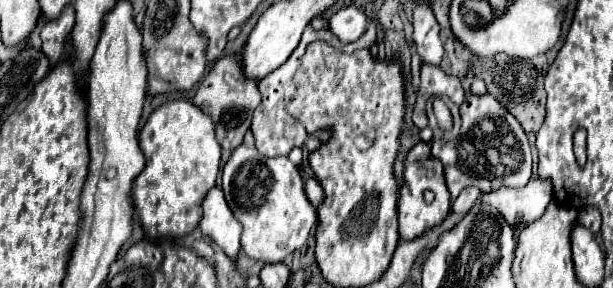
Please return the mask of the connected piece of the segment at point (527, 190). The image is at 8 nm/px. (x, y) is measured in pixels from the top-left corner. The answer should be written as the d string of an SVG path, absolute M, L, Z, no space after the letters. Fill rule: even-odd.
M535 177L523 189L501 189L489 195L481 195L481 199L499 209L499 213L509 223L513 223L517 217L523 217L531 223L545 213L547 205L553 199L553 193L547 181L539 181Z

